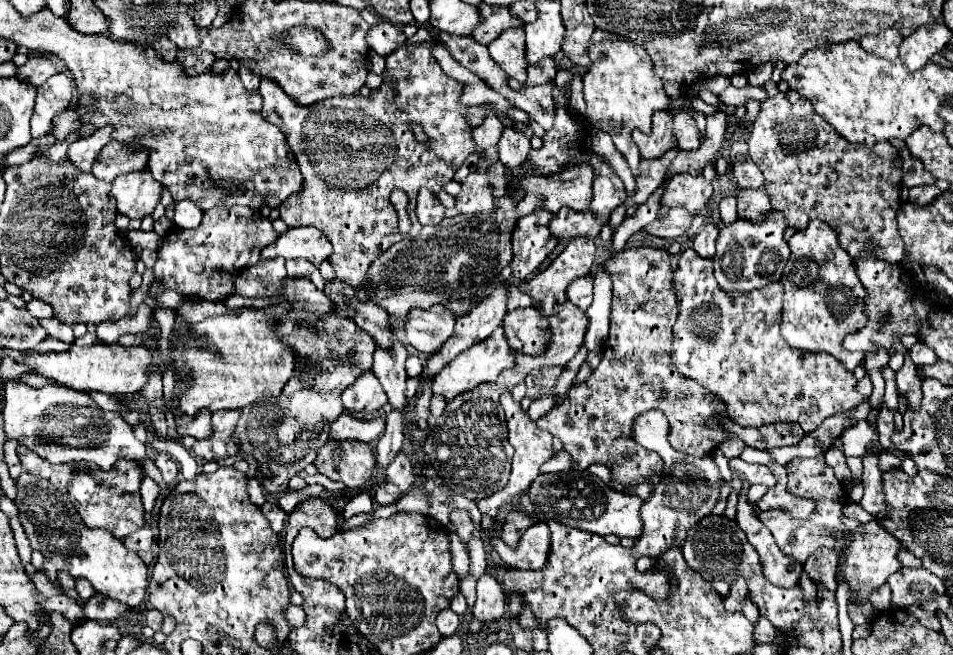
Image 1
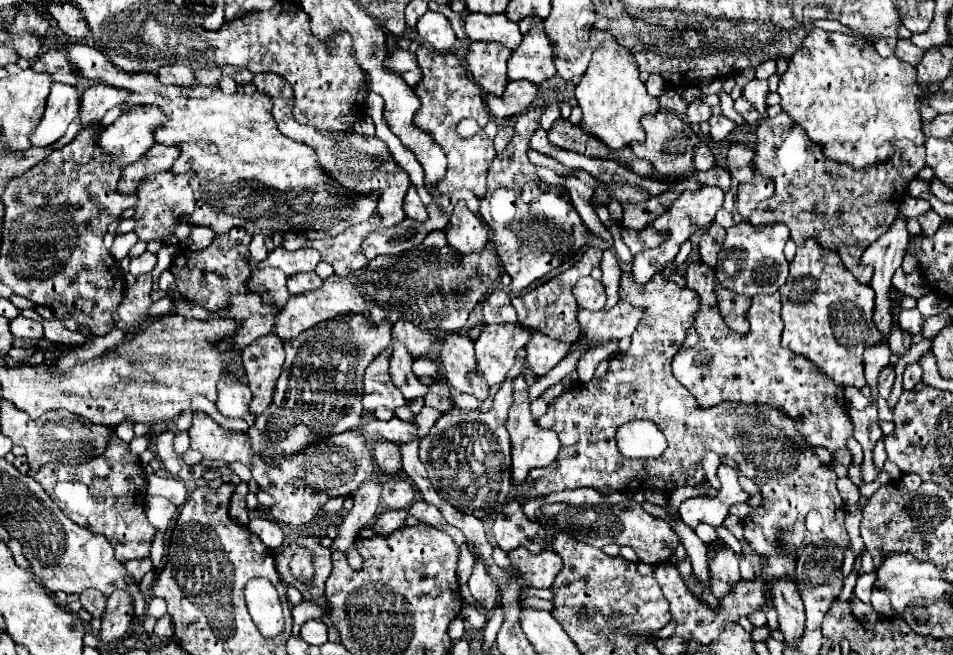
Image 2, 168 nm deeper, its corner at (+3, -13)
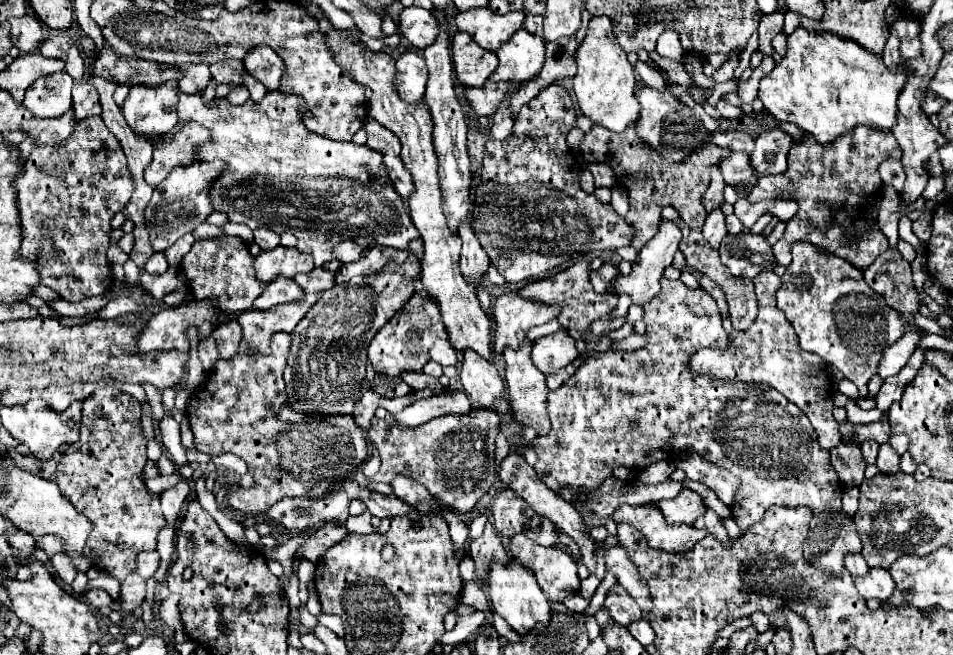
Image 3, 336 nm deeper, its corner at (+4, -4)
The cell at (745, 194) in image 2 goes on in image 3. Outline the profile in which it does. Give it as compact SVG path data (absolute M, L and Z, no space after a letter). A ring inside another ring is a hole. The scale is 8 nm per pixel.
M781 129L763 131L755 139L755 151L751 153L753 169L761 177L787 171L787 157L789 157L791 145L793 145L793 139L789 133Z

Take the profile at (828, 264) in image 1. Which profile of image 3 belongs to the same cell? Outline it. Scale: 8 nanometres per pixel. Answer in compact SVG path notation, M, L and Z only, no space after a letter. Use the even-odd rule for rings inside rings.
M805 241L795 243L791 247L791 255L793 261L787 267L787 273L781 277L783 285L777 291L779 307L785 311L787 321L793 325L801 347L805 351L817 353L825 363L837 367L849 381L857 385L859 395L867 397L867 381L877 373L883 351L891 347L901 335L905 335L911 329L911 325L903 319L903 315L897 309L885 303L885 297L881 293L875 293L867 285L863 271L851 265L849 261L837 255L829 255Z

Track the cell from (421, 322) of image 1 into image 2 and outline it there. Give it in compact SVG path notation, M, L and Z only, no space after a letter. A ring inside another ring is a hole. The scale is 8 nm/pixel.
M446 334L438 362L442 364L446 382L452 388L464 394L472 394L480 400L488 396L488 388L482 384L482 380L478 380L478 376L474 376L474 380L466 380L466 376L474 372L474 344L468 340L468 336Z

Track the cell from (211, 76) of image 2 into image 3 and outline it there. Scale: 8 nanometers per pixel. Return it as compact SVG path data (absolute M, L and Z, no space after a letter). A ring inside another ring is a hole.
M227 59L227 61L221 61L221 63L213 63L209 69L211 69L213 79L217 83L225 83L229 87L241 87L243 77L247 75L243 61L239 61L239 59Z

